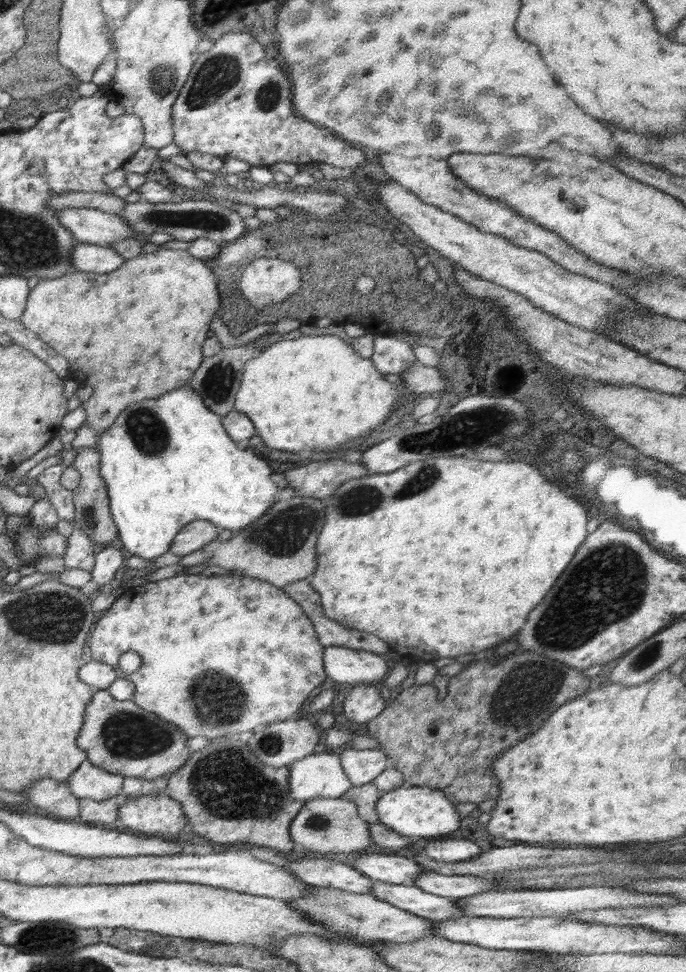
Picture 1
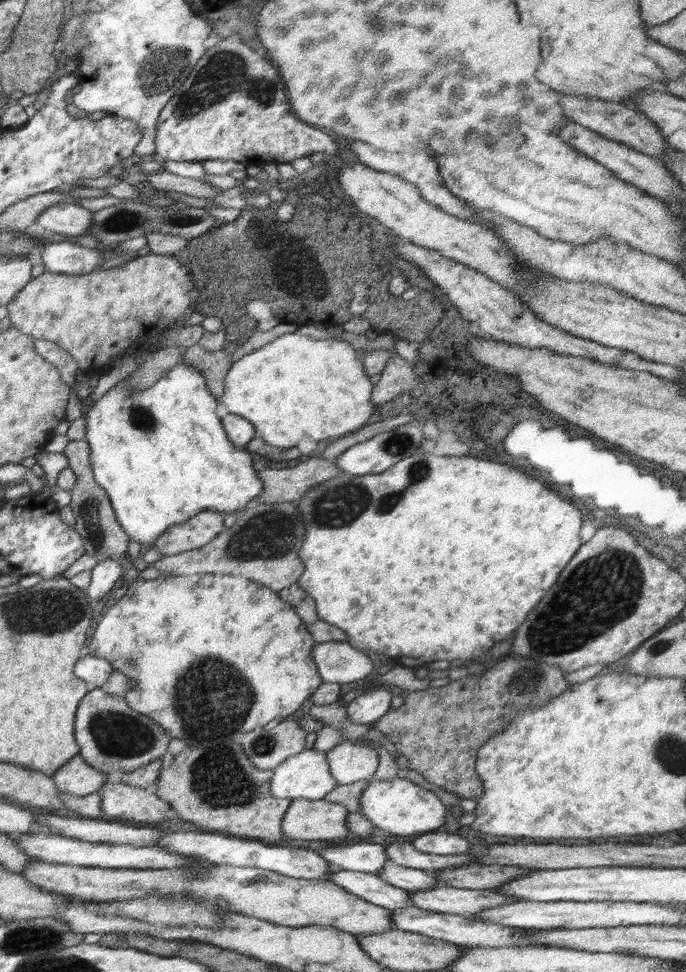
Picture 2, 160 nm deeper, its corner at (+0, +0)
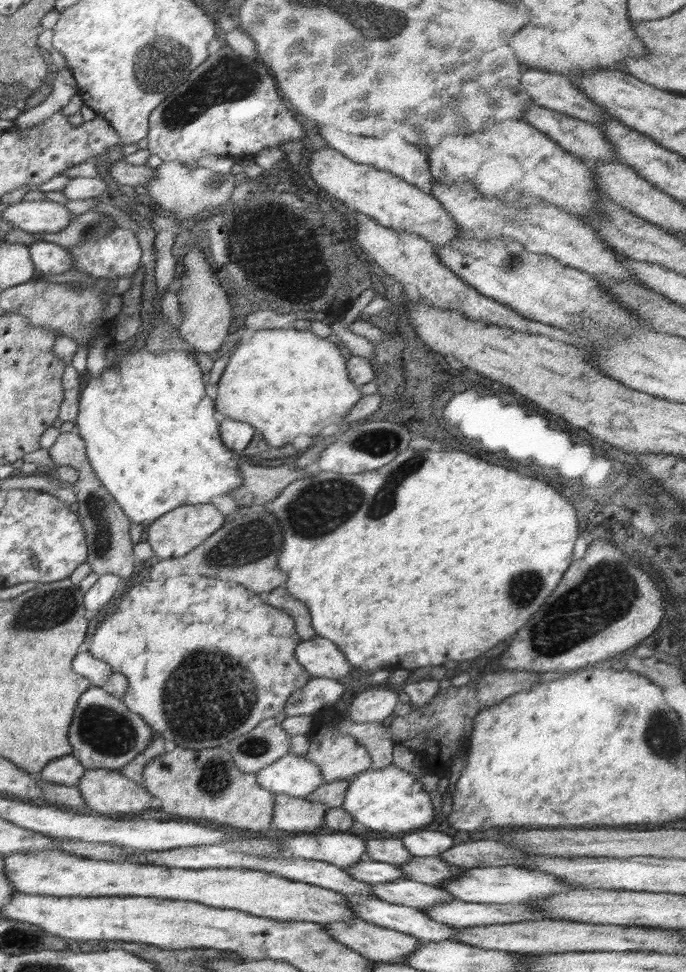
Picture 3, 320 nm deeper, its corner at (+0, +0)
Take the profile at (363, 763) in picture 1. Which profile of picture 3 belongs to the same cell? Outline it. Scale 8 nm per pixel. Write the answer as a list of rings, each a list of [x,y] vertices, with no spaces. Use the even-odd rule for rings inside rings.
[[[335,705],[324,707],[314,714],[315,724],[311,726],[311,731],[307,734],[311,741],[306,759],[320,767],[320,772],[326,783],[352,778],[355,774],[375,766],[372,764],[368,750],[361,742],[356,742],[350,736],[333,737],[332,732],[328,732],[330,727],[338,727],[342,720],[347,719],[349,719],[347,708],[339,711]]]

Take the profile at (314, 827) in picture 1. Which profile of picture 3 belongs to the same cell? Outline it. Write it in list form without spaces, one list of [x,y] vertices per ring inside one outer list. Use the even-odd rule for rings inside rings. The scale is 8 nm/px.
[[[284,794],[277,796],[272,826],[278,830],[296,833],[317,833],[323,826],[328,806]]]

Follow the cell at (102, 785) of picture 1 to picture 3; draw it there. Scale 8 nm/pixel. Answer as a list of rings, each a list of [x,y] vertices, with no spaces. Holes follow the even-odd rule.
[[[66,755],[48,762],[38,773],[45,781],[65,786],[78,786],[86,767],[74,756]]]

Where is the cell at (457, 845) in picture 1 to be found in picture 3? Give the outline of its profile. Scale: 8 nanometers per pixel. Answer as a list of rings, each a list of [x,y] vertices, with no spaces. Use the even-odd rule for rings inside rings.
[[[419,830],[401,838],[406,850],[413,856],[438,856],[454,846],[454,840],[448,834],[438,830]]]

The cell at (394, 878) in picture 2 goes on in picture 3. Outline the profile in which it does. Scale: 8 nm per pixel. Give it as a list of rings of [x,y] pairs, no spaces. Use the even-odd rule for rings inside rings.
[[[364,858],[364,860],[348,866],[345,870],[350,877],[369,882],[369,884],[392,882],[404,877],[398,866],[370,858]]]

